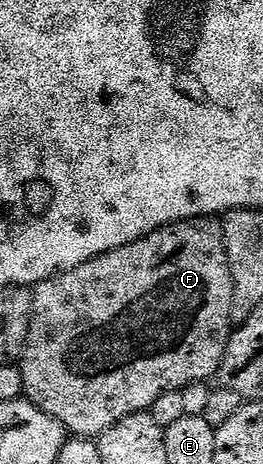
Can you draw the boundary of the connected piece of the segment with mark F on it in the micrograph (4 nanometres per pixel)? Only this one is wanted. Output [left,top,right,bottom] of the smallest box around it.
[18,216,232,438]

